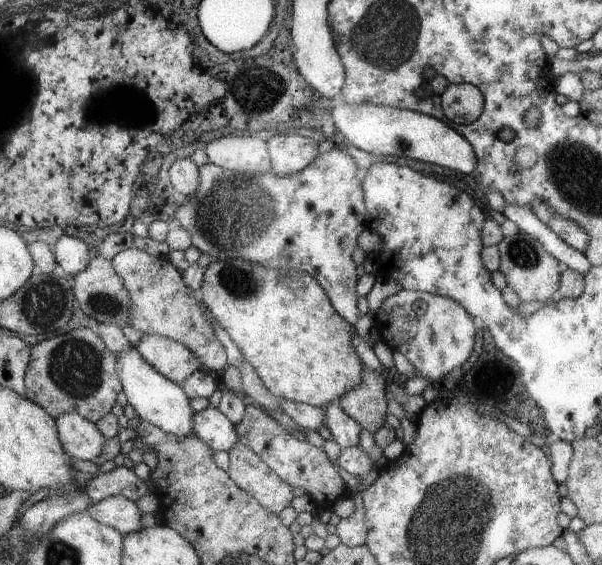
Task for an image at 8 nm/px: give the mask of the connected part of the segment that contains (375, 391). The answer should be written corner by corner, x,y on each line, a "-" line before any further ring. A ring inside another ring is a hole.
362,365
360,385
338,397
339,407
356,421
361,429
373,434
384,424
386,417
385,385
382,373
374,373
366,365

